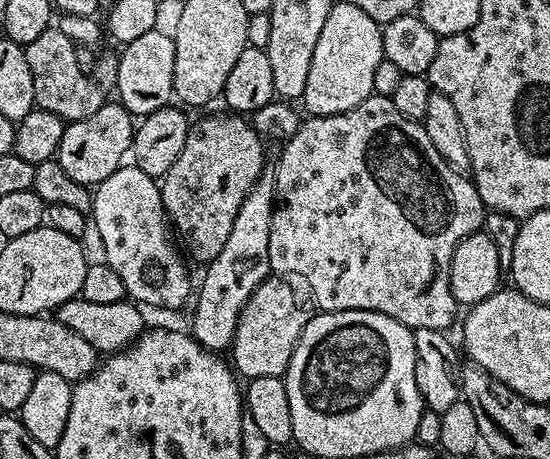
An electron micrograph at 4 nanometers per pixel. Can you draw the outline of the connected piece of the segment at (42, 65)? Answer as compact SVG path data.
M51 28L40 32L36 40L25 46L28 68L32 68L34 105L44 112L54 113L66 124L92 116L107 102L106 90L97 82L97 77L85 74L76 64L75 42L68 40L64 32Z

